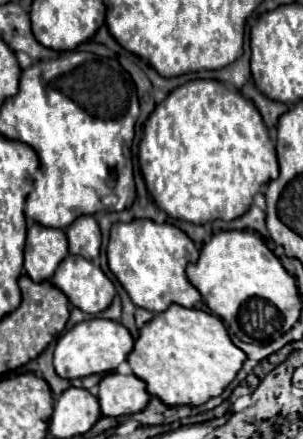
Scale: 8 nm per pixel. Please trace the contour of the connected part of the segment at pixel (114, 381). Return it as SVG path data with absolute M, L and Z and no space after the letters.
M108 373L100 381L98 401L102 407L102 415L126 415L138 413L146 407L150 393L146 391L146 383L136 375L120 375Z

